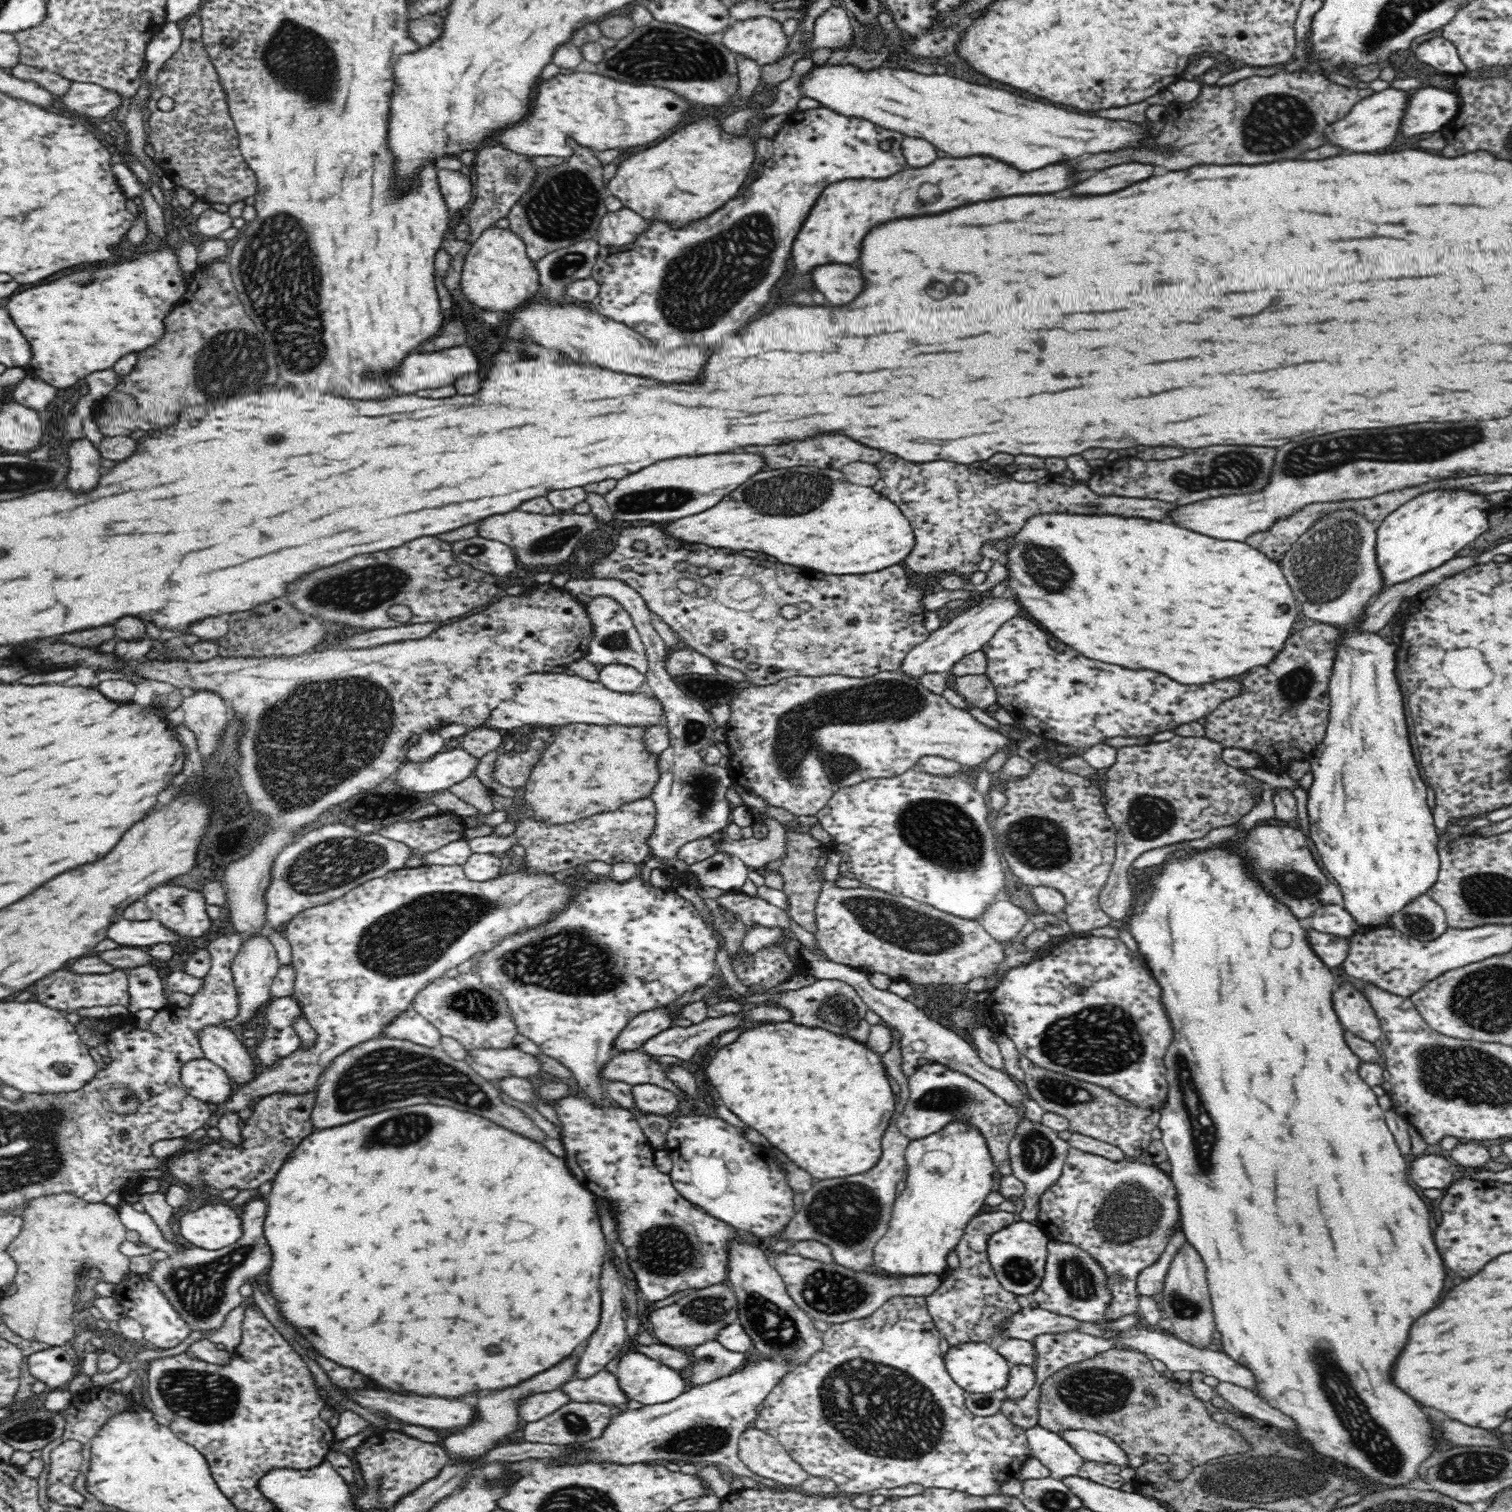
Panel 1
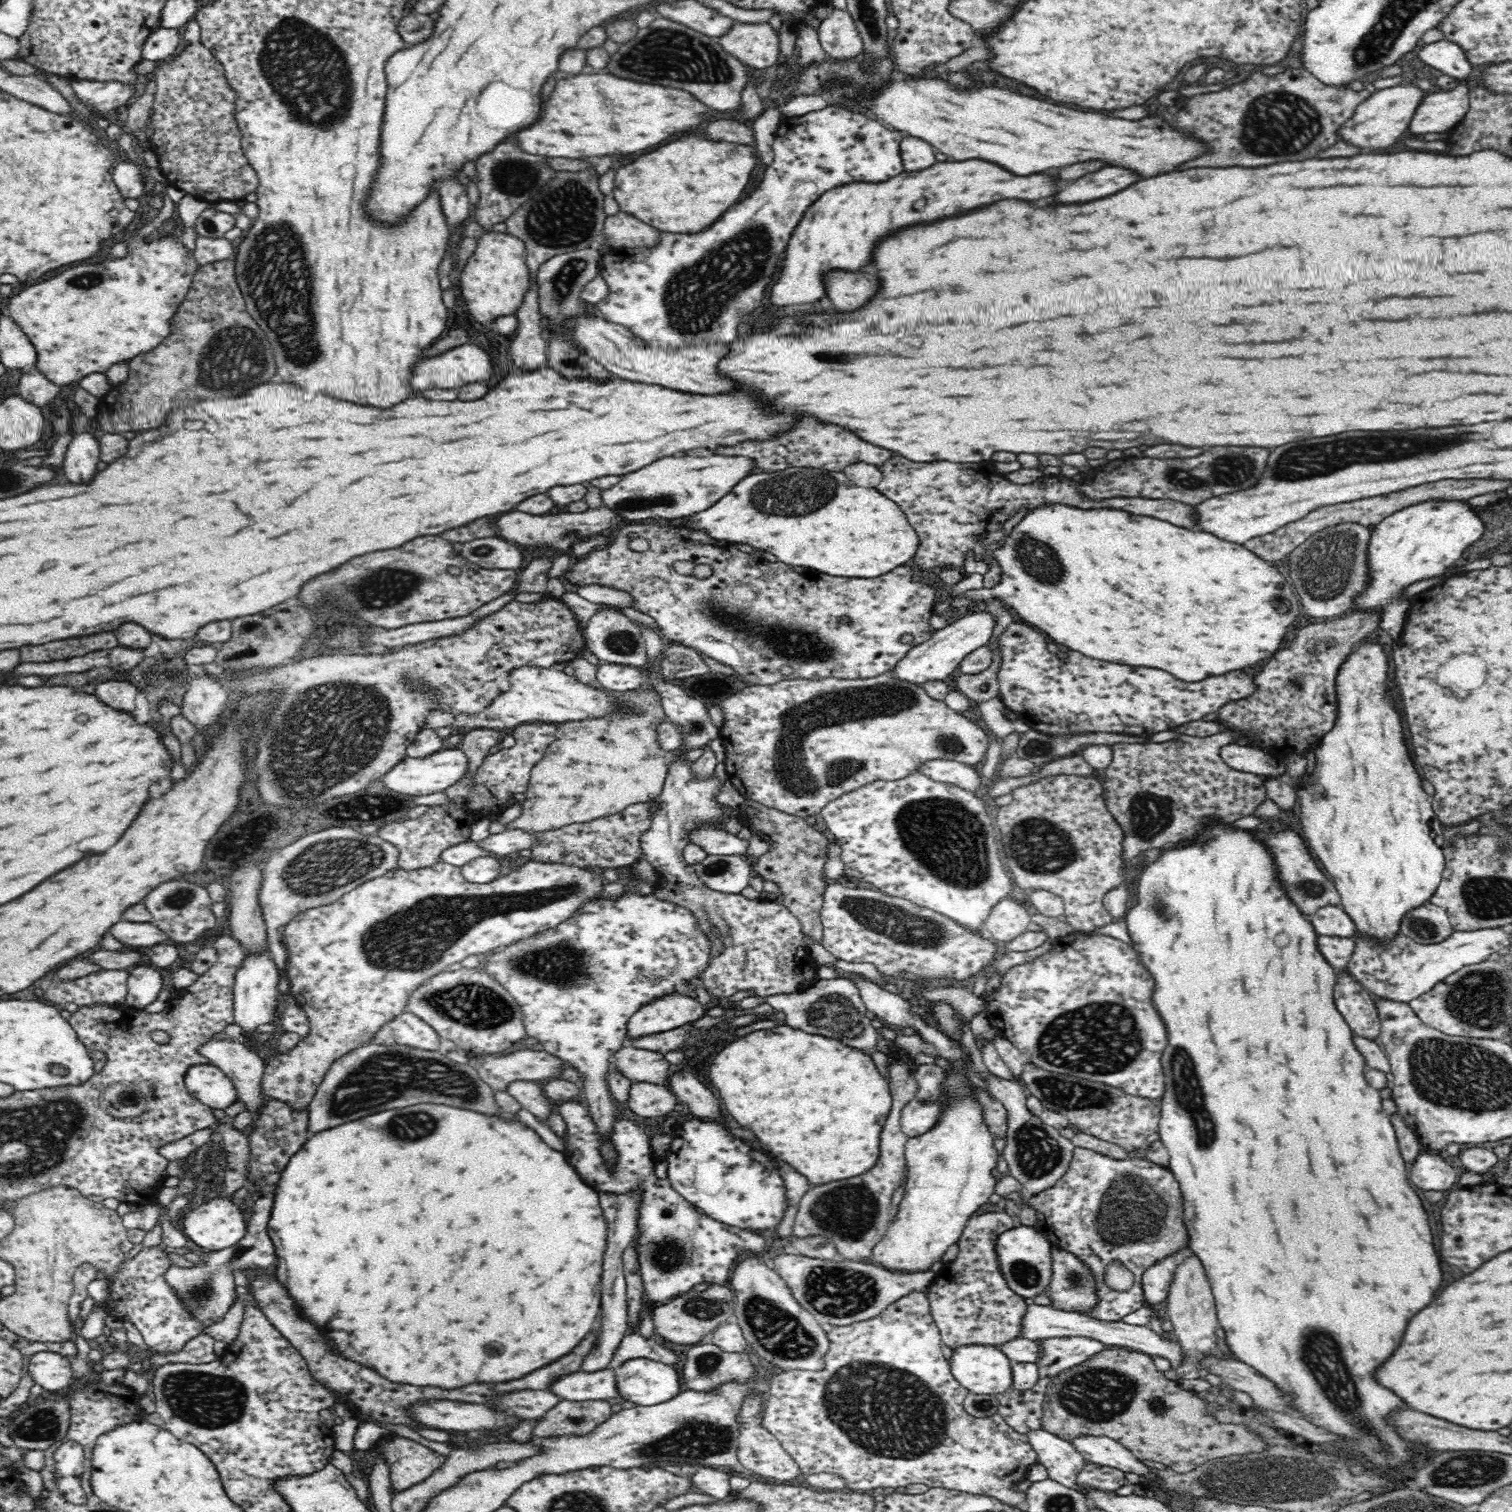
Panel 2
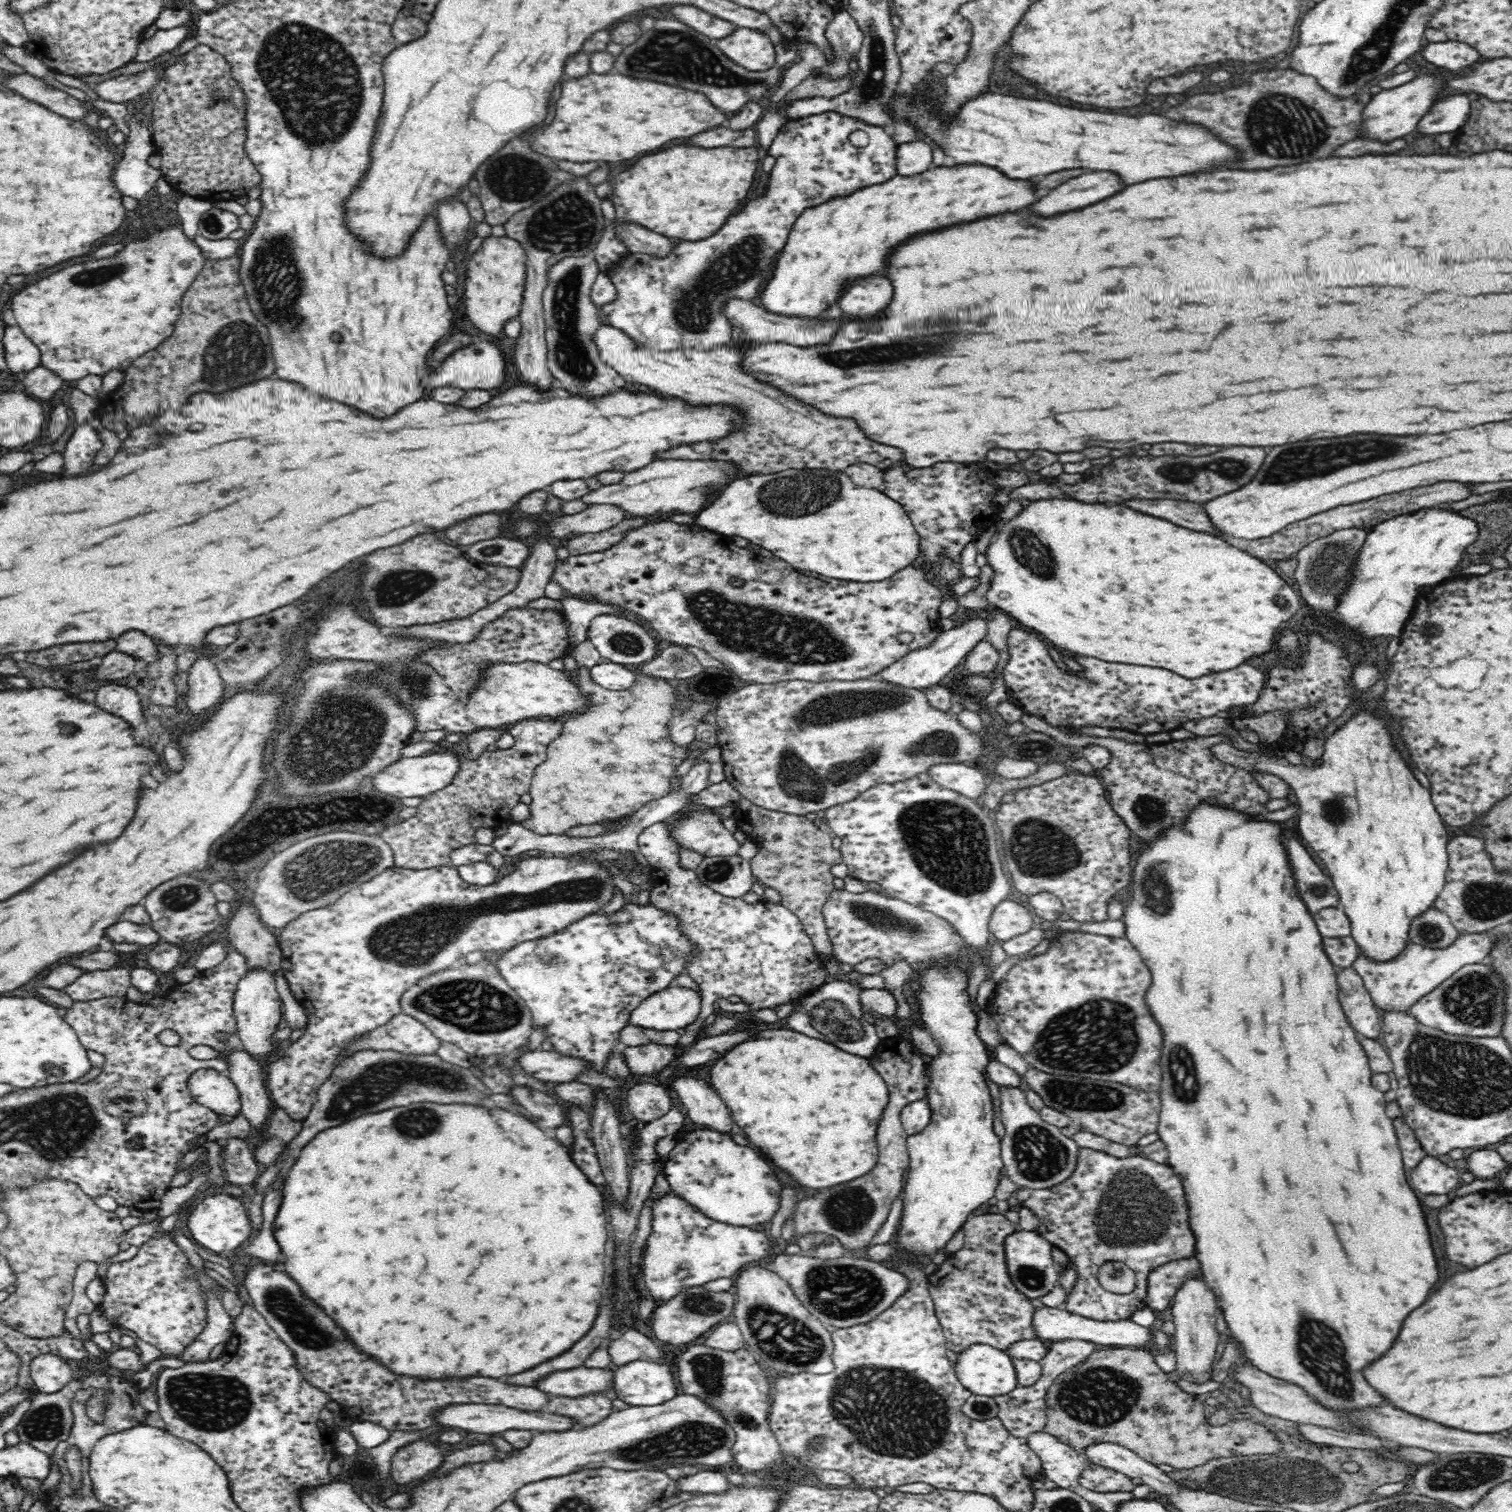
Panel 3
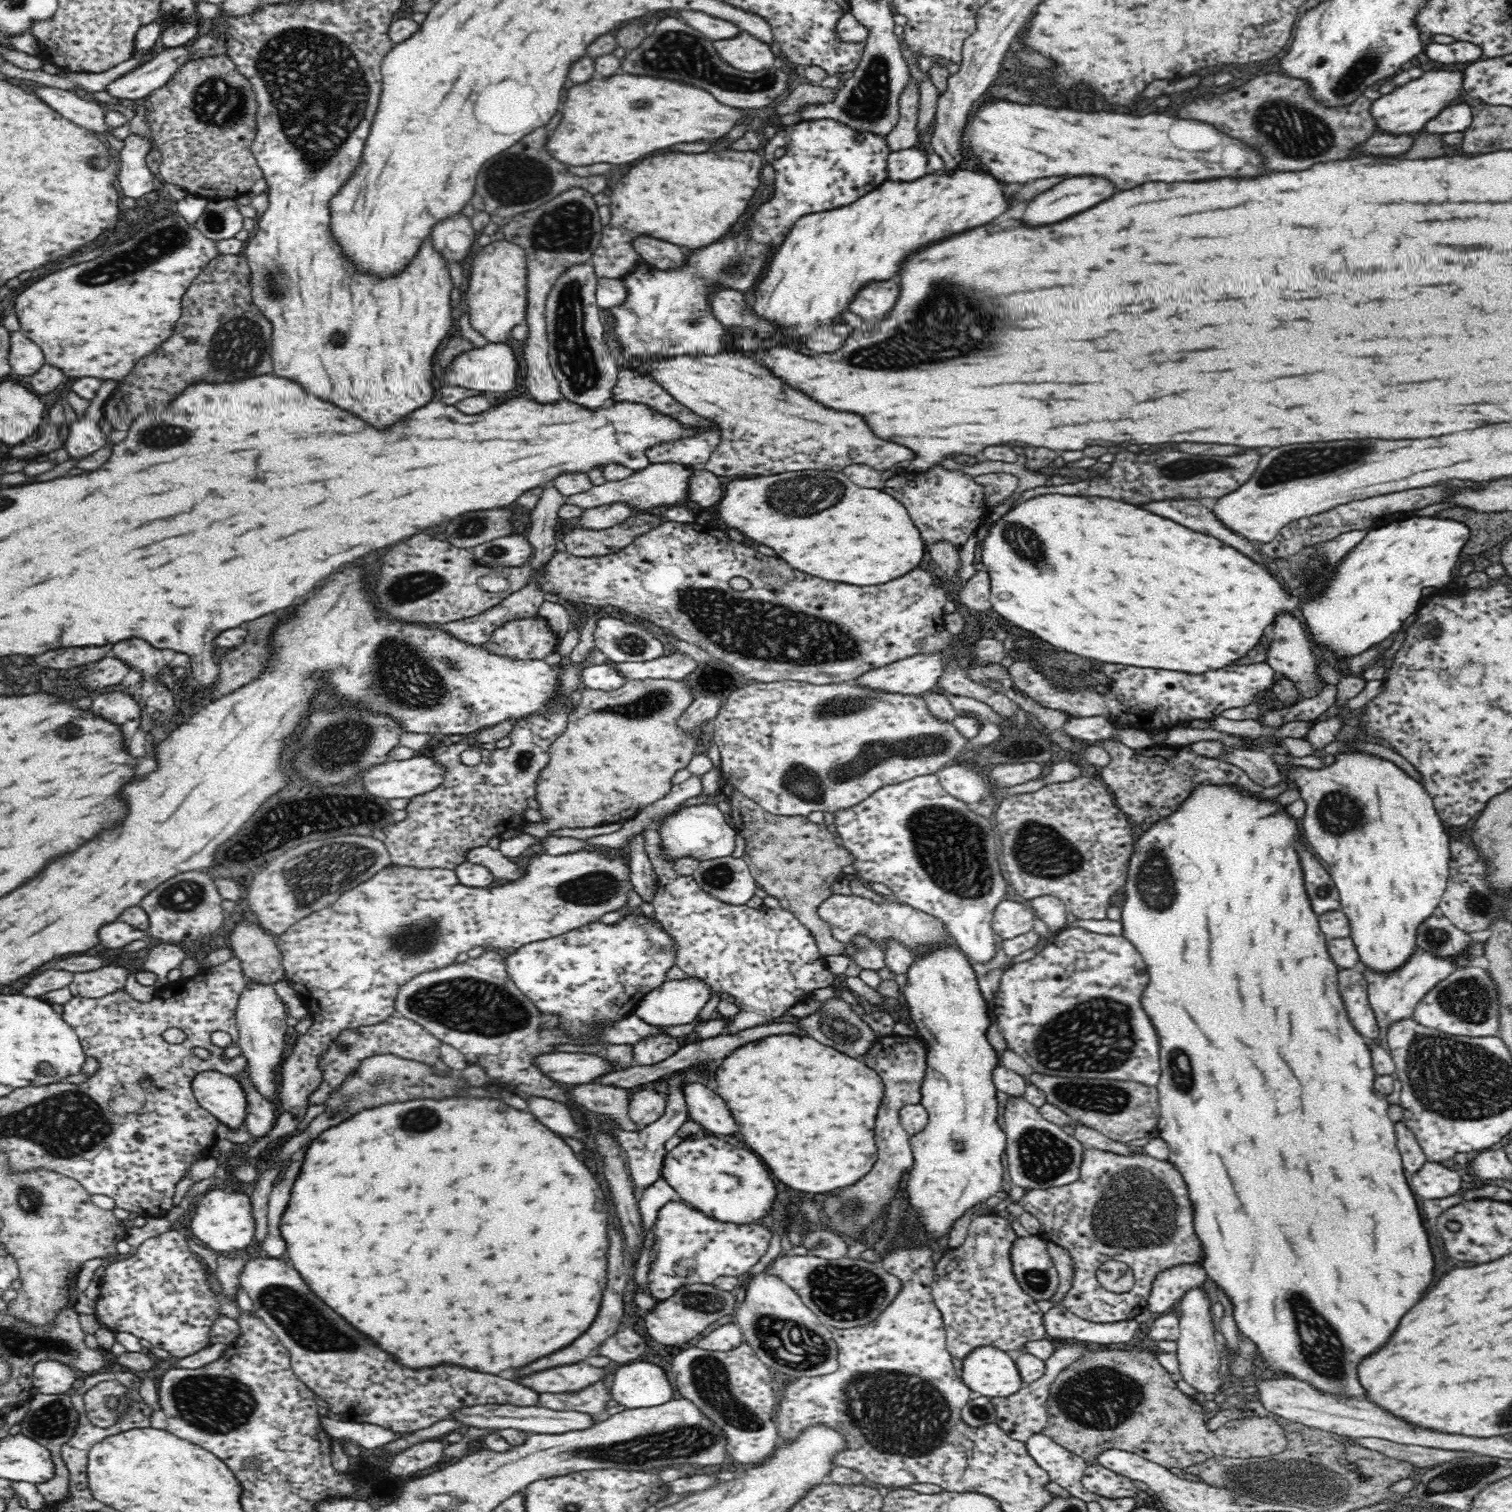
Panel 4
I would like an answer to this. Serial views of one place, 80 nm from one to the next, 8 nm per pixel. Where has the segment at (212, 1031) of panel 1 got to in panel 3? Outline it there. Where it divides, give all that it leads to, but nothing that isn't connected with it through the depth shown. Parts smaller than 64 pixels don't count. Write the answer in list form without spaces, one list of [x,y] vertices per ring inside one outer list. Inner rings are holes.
[[[236,1042],[227,1043],[227,1045],[229,1046],[226,1050],[216,1050],[213,1046],[198,1045],[190,1051],[193,1057],[198,1060],[222,1057],[226,1061],[228,1078],[236,1085],[240,1093],[241,1113],[248,1118],[252,1127],[262,1128],[262,1124],[266,1124],[266,1118],[270,1114],[270,1104],[272,1104],[265,1085],[265,1070],[259,1061],[248,1054],[248,1051],[244,1050],[241,1045]]]

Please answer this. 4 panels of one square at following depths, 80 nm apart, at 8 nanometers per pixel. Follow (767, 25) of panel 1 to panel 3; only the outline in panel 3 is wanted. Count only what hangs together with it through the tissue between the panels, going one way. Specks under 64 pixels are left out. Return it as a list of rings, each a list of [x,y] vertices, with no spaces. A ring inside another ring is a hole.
[[[740,26],[730,36],[718,39],[717,45],[730,60],[746,70],[768,70],[776,62],[775,44],[763,30]]]

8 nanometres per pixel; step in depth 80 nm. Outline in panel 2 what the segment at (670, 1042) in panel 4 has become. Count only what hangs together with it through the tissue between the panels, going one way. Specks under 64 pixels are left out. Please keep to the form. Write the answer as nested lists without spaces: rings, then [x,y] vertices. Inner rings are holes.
[[[629,1045],[614,1053],[616,1073],[624,1075],[630,1082],[649,1082],[669,1087],[668,1066],[662,1053],[639,1049]]]

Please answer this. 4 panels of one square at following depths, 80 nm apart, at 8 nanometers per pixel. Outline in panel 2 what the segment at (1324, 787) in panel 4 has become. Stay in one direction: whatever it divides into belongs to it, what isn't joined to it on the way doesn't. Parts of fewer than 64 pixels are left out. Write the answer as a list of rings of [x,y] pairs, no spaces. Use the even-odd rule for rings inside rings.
[[[1375,640],[1360,642],[1358,648],[1355,646],[1352,652],[1349,652],[1347,660],[1338,668],[1338,675],[1334,682],[1336,699],[1338,699],[1336,702],[1338,703],[1338,717],[1334,720],[1330,732],[1327,732],[1314,748],[1315,767],[1312,774],[1310,776],[1304,775],[1302,778],[1303,787],[1296,790],[1297,798],[1300,799],[1300,820],[1304,830],[1304,838],[1308,840],[1310,848],[1316,852],[1318,860],[1324,864],[1324,868],[1328,870],[1330,876],[1335,878],[1333,883],[1341,896],[1340,906],[1354,921],[1355,928],[1357,928],[1356,934],[1375,936],[1379,940],[1392,940],[1396,936],[1396,932],[1400,931],[1400,923],[1398,922],[1402,921],[1406,912],[1420,906],[1422,902],[1426,902],[1434,894],[1434,890],[1438,888],[1438,884],[1442,880],[1444,870],[1442,848],[1446,845],[1442,835],[1445,825],[1440,824],[1436,813],[1432,810],[1432,795],[1426,794],[1426,783],[1420,779],[1404,742],[1402,735],[1404,726],[1388,685],[1388,665],[1388,656],[1386,656],[1385,650]],[[1227,744],[1221,748],[1224,762],[1240,772],[1250,772],[1261,777],[1285,777],[1285,764],[1256,746]]]

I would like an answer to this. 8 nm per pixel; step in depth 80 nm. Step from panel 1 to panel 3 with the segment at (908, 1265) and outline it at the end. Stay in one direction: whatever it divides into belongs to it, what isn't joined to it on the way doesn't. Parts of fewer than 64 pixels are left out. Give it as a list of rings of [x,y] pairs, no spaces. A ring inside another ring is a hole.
[[[947,965],[933,966],[922,972],[915,972],[915,978],[923,984],[922,991],[916,992],[920,1002],[922,1022],[930,1032],[933,1040],[940,1047],[940,1056],[931,1062],[933,1068],[931,1081],[927,1086],[927,1097],[932,1109],[932,1120],[920,1134],[914,1134],[907,1140],[909,1155],[909,1169],[904,1186],[904,1212],[901,1213],[897,1224],[896,1238],[890,1242],[870,1246],[865,1252],[865,1258],[870,1261],[884,1264],[896,1260],[900,1254],[926,1258],[939,1250],[944,1250],[946,1244],[952,1240],[956,1232],[962,1230],[971,1212],[982,1206],[995,1196],[998,1182],[1004,1175],[1004,1164],[1001,1158],[1001,1141],[994,1132],[992,1120],[994,1110],[990,1101],[990,1091],[984,1080],[984,1069],[988,1064],[988,1056],[992,1053],[987,1044],[984,1044],[976,1035],[976,1010],[968,1005],[966,984],[968,976],[960,966]]]

